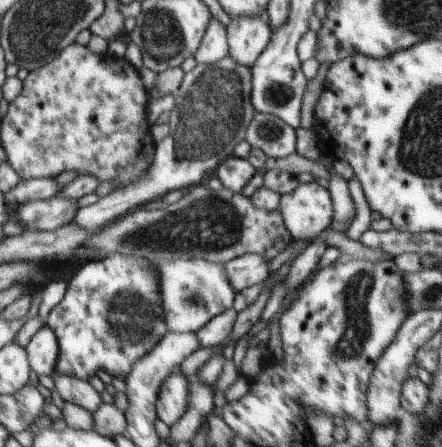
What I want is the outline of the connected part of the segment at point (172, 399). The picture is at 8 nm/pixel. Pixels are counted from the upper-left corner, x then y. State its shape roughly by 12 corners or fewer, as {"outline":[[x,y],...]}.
{"outline":[[180,371],[161,383],[157,415],[169,427],[186,413],[189,383]]}

